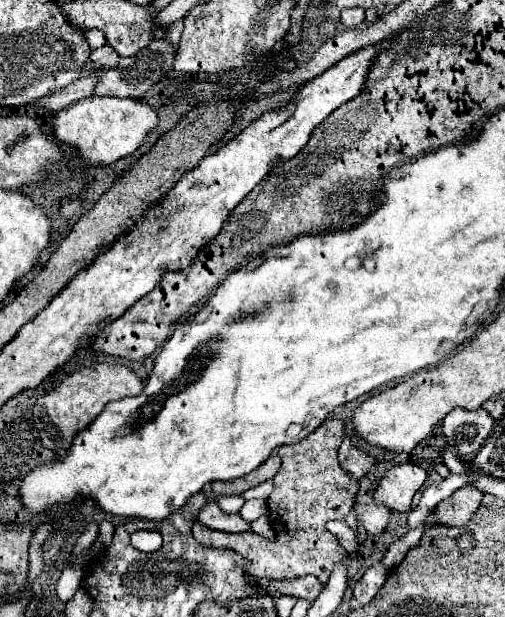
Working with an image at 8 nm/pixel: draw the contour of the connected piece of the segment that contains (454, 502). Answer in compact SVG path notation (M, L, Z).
M465 485L461 489L457 489L451 497L441 501L433 509L433 515L437 515L437 521L443 525L463 527L475 513L475 509L481 505L481 497L483 497L483 493L477 487Z

